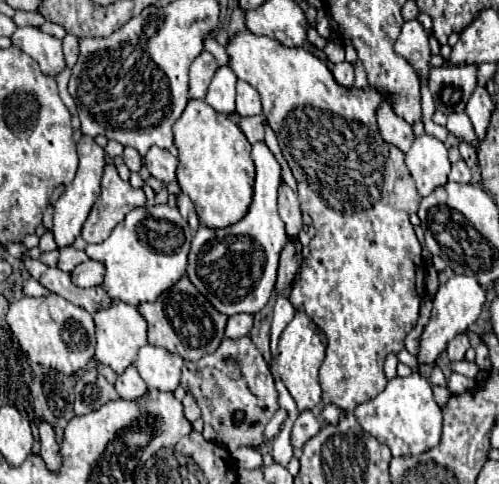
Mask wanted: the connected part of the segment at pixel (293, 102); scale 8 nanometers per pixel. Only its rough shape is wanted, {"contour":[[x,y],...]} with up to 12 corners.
{"contour":[[249,30],[225,52],[313,220],[289,302],[353,412],[405,350],[419,192],[383,96]]}

